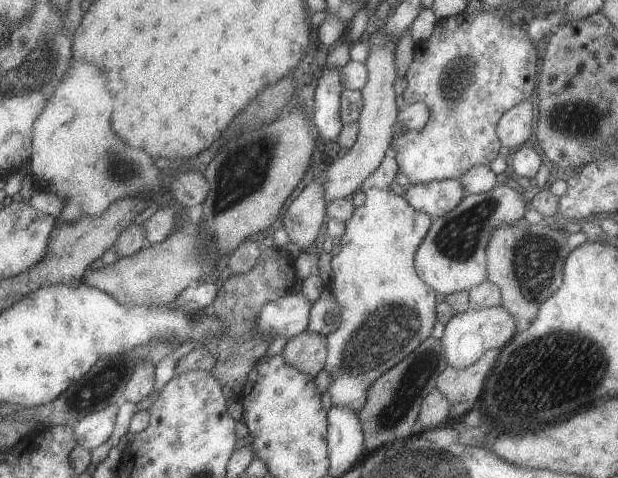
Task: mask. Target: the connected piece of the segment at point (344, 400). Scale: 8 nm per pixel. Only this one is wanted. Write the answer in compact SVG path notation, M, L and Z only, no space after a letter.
M391 146L386 151L386 156L383 158L382 164L372 174L367 176L367 179L360 186L360 190L366 194L367 199L364 205L354 209L354 212L345 220L345 231L341 236L340 252L334 255L331 260L331 267L334 272L329 287L331 288L333 295L336 297L337 303L341 306L341 323L340 326L334 331L327 335L327 361L325 369L331 372L331 382L327 390L332 395L332 402L334 405L344 405L345 407L351 408L353 411L360 411L367 400L367 394L369 388L373 385L373 382L382 376L386 371L389 371L395 364L398 364L405 356L408 356L417 346L420 346L424 340L430 337L432 334L432 328L436 324L436 292L433 288L426 284L416 272L415 269L415 252L420 246L422 240L426 236L426 233L430 230L431 224L433 223L433 216L429 214L417 211L415 208L408 204L408 201L392 191L390 191L390 185L393 182L399 181L397 165L397 152L394 147Z

